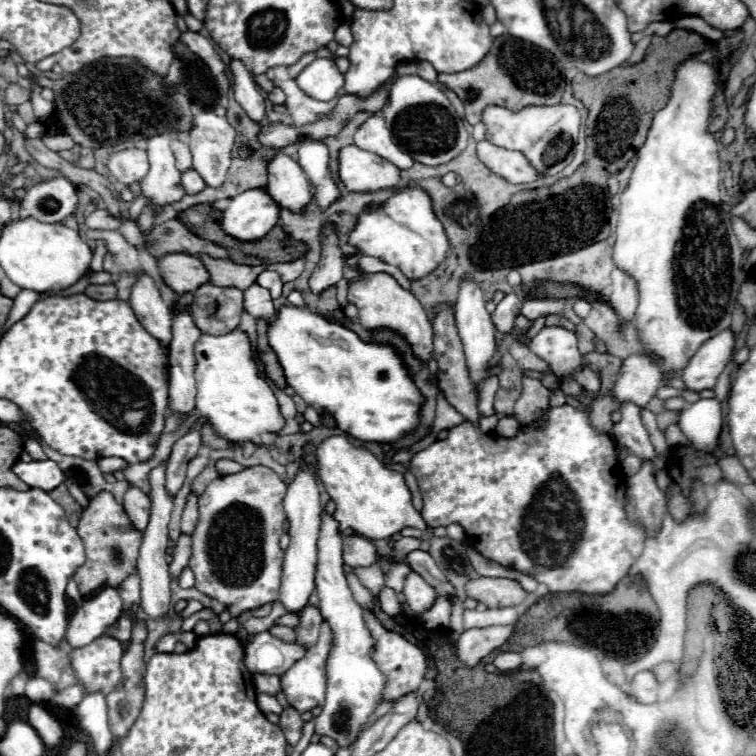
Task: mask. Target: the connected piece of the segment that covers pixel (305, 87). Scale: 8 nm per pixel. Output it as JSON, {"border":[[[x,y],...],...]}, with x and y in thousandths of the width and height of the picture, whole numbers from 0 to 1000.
{"border":[[[419,77],[409,87],[403,87],[390,103],[393,114],[417,132],[438,132],[448,124],[456,106],[446,93],[443,82],[435,77]]]}

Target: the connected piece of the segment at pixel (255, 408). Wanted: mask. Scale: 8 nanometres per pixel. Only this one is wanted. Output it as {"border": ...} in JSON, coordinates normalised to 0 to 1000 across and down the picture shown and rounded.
{"border":[[[306,439],[303,444],[274,444],[269,442],[266,450],[261,452],[261,492],[258,492],[258,503],[261,503],[261,545],[266,550],[276,550],[276,561],[282,563],[282,569],[295,577],[303,585],[337,585],[345,587],[345,577],[348,574],[361,574],[366,569],[374,566],[374,556],[372,556],[372,545],[364,529],[361,516],[356,513],[356,508],[343,500],[340,484],[335,479],[335,463],[329,455],[329,444],[324,439]]]}

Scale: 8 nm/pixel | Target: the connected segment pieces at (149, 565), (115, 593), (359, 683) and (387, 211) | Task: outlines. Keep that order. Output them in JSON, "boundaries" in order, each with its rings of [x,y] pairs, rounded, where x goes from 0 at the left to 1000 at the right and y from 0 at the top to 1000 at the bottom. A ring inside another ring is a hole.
{"boundaries":[[[[221,611],[205,616],[197,624],[200,683],[197,683],[197,693],[189,704],[189,717],[187,717],[187,728],[184,728],[184,738],[181,738],[181,759],[187,762],[187,807],[192,812],[197,812],[200,817],[213,817],[226,804],[226,780],[224,780],[226,762],[224,762],[218,728],[221,728],[221,717],[224,717],[221,693],[224,693],[226,672],[229,672],[229,656],[218,648],[218,619],[221,619]]],[[[91,767],[89,786],[102,796],[99,812],[91,817],[86,847],[97,857],[110,857],[126,844],[136,841],[144,828],[149,828],[163,815],[163,794],[155,778],[136,778],[126,791],[110,794],[102,786],[99,770]]],[[[425,680],[425,709],[419,717],[422,725],[422,743],[419,743],[419,762],[417,762],[417,778],[422,786],[422,807],[427,820],[438,828],[440,849],[438,860],[430,876],[430,892],[433,892],[433,913],[430,913],[430,931],[425,934],[425,944],[417,950],[417,968],[435,974],[446,981],[448,989],[464,987],[480,960],[485,958],[488,947],[499,939],[499,934],[507,929],[507,913],[512,905],[509,892],[499,884],[493,876],[493,854],[496,844],[491,841],[483,820],[480,820],[480,804],[470,796],[454,754],[454,712],[448,706],[448,693],[440,688],[438,680]],[[448,942],[462,944],[459,966],[443,963],[443,950]]],[[[552,243],[525,251],[501,272],[488,272],[480,278],[467,307],[462,310],[462,323],[472,328],[472,333],[456,344],[467,357],[475,357],[478,339],[493,339],[525,352],[541,370],[554,370],[570,362],[589,344],[594,331],[591,307],[573,280],[570,259]]]]}

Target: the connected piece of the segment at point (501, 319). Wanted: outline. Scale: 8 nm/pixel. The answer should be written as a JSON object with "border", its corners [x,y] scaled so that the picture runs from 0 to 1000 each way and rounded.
{"border":[[[681,386],[671,389],[655,407],[655,413],[649,415],[649,423],[655,429],[655,434],[665,442],[676,442],[681,437],[679,426],[681,421],[689,415],[689,405],[692,405],[692,394],[687,394]]]}

